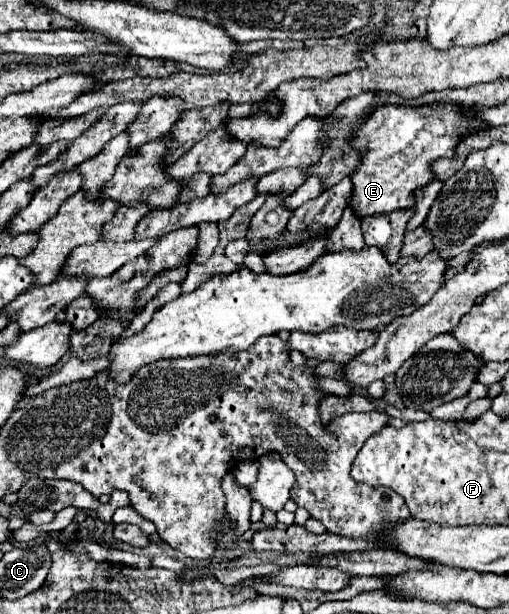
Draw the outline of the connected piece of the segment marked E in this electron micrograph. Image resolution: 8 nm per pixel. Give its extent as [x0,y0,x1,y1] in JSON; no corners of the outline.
[348,105,480,217]

